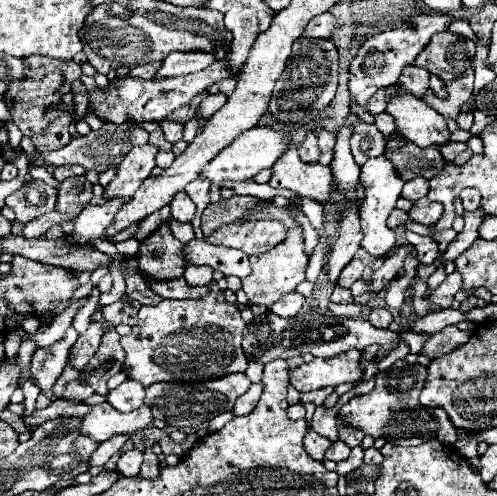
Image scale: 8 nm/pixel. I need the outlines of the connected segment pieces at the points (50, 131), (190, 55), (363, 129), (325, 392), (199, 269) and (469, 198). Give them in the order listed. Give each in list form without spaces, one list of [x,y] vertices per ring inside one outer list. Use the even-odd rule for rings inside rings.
[[[29,56],[23,62],[27,68],[25,76],[13,80],[13,84],[5,92],[7,108],[19,130],[33,140],[37,152],[59,150],[71,140],[71,116],[59,112],[57,104],[67,92],[71,92],[71,82],[81,78],[81,66],[73,60],[51,60],[47,56]]]
[[[171,52],[163,66],[159,68],[155,78],[169,78],[169,76],[181,76],[189,72],[199,72],[215,62],[213,52]]]
[[[355,122],[351,134],[351,154],[355,162],[363,166],[363,162],[381,156],[383,152],[385,152],[385,140],[383,134],[377,130],[377,126],[367,122]]]
[[[323,388],[323,390],[319,390],[319,392],[301,394],[301,402],[303,402],[303,404],[305,404],[305,402],[313,402],[315,406],[321,406],[321,404],[323,404],[323,400],[325,400],[331,392],[333,392],[333,388]]]
[[[185,264],[185,274],[183,278],[187,280],[187,284],[191,286],[207,286],[213,282],[213,270],[205,268],[205,266],[195,266],[195,264]]]
[[[465,188],[461,192],[461,202],[463,202],[463,208],[467,212],[475,212],[479,208],[479,204],[481,204],[481,196],[479,196],[479,192],[475,188]]]

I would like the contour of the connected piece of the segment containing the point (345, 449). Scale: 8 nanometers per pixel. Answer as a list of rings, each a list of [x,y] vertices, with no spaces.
[[[333,442],[331,444],[331,448],[327,450],[327,454],[325,454],[325,460],[333,460],[333,462],[341,462],[341,460],[345,460],[347,456],[351,454],[351,448],[345,444],[345,442]]]

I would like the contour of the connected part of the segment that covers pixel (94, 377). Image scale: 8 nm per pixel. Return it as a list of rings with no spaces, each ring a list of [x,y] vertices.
[[[99,310],[93,312],[91,316],[91,322],[101,322],[103,324],[103,340],[101,340],[101,346],[99,346],[99,352],[93,356],[91,364],[87,364],[85,370],[81,370],[81,378],[87,378],[87,384],[93,388],[95,394],[101,394],[101,396],[107,396],[109,394],[109,388],[107,388],[107,380],[121,372],[123,370],[123,360],[125,360],[125,354],[123,354],[123,348],[119,344],[119,334],[115,330],[115,326],[109,326],[105,320],[103,320],[103,314],[99,314]]]

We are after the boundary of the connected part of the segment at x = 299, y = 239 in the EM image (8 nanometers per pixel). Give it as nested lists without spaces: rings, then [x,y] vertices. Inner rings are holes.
[[[269,202],[267,208],[265,208],[265,204],[257,204],[257,208],[251,210],[251,212],[247,212],[241,220],[265,220],[265,218],[283,222],[287,226],[287,240],[283,244],[275,246],[271,252],[265,252],[261,256],[251,256],[251,268],[253,268],[253,272],[251,272],[251,276],[247,276],[243,280],[243,292],[247,294],[247,298],[251,300],[251,304],[263,304],[263,306],[269,308],[283,294],[293,292],[295,286],[305,280],[305,270],[307,270],[307,262],[309,260],[307,260],[307,254],[303,250],[303,228],[291,218],[291,214],[289,214],[287,208],[279,208],[273,202]]]

